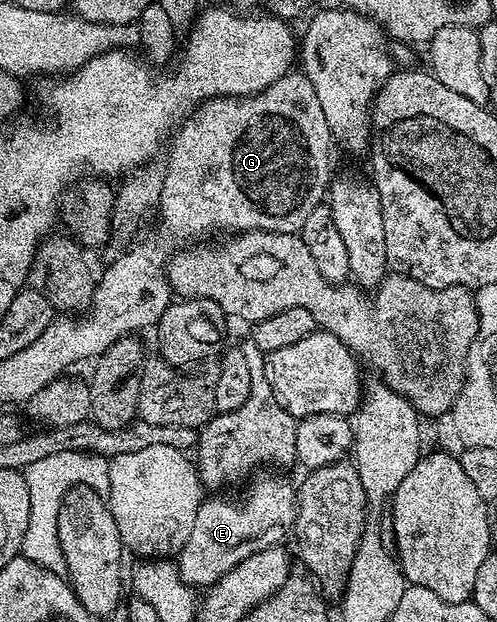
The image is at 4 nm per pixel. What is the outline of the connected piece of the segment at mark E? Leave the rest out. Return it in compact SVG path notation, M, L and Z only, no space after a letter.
M265 477L254 487L253 493L247 494L242 501L228 501L221 496L225 495L210 496L213 497L210 501L209 498L202 500L195 515L195 523L191 526L191 535L187 535L187 543L183 543L180 553L175 557L179 575L186 585L197 591L208 590L209 586L223 579L223 575L227 575L231 567L239 567L239 563L243 563L247 555L284 542L285 529L292 530L297 520L297 495L294 486L289 486L285 481L272 481L271 478Z

